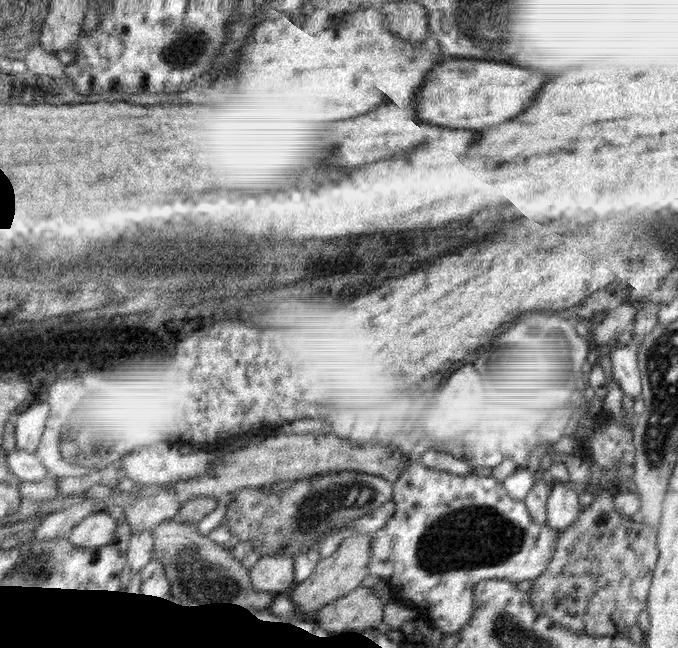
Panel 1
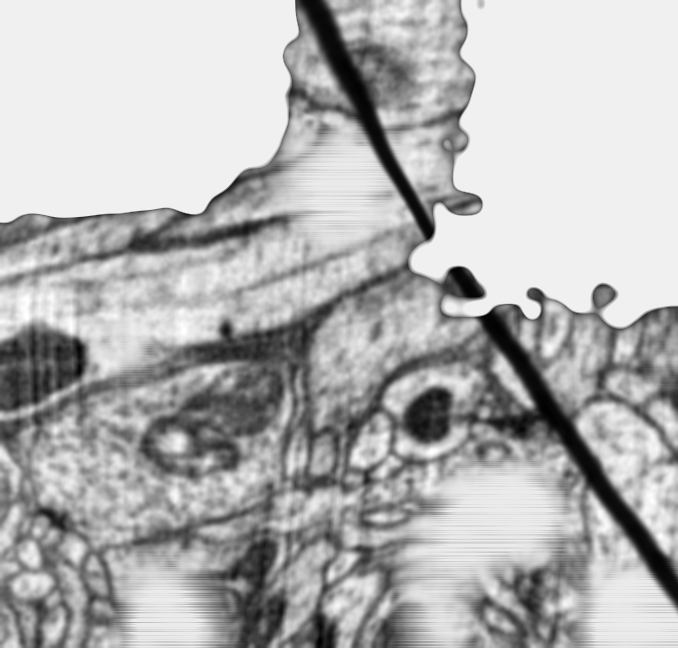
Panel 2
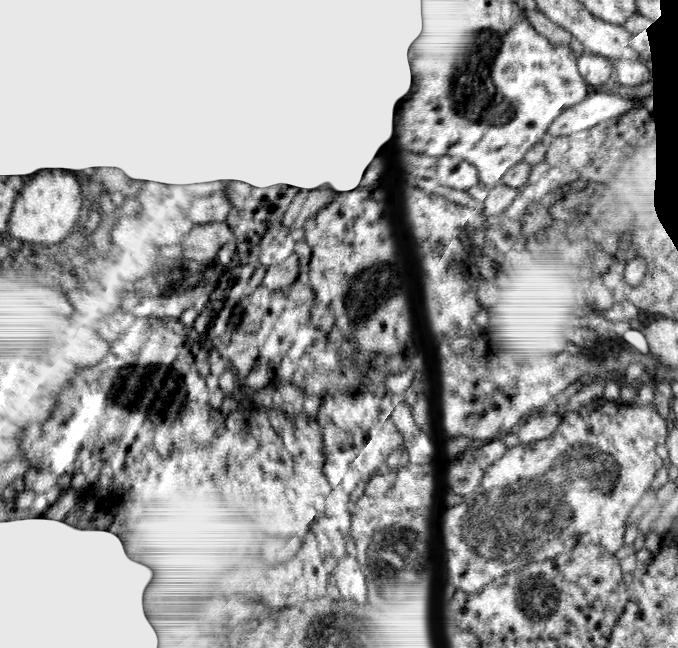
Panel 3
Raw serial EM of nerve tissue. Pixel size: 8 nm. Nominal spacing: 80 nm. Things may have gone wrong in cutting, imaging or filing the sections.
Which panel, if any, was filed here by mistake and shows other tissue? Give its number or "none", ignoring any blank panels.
3

